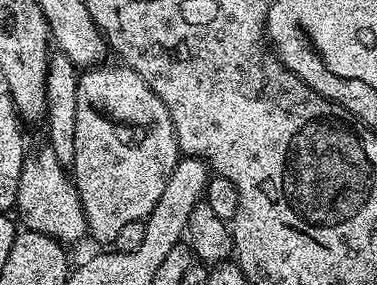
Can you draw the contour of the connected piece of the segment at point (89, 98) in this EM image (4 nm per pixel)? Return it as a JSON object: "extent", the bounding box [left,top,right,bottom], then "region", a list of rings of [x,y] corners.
{"extent":[71,65,179,245],"region":[[[94,65],[80,72],[77,80],[78,107],[75,109],[75,159],[71,178],[77,187],[79,201],[83,205],[85,220],[89,226],[87,235],[97,243],[111,245],[116,235],[131,221],[149,218],[155,201],[163,193],[166,178],[175,169],[179,152],[175,129],[171,117],[155,97],[155,93],[135,73],[135,69],[124,65]]]}

